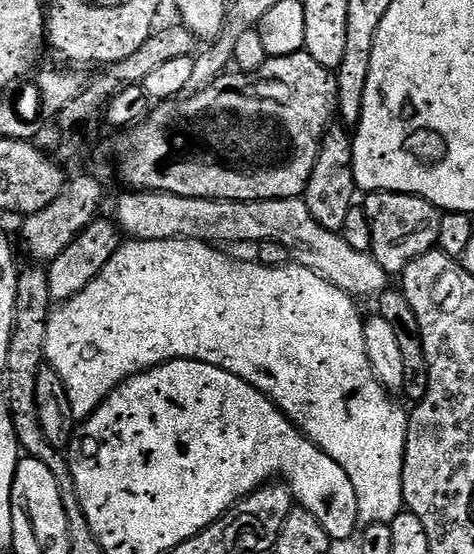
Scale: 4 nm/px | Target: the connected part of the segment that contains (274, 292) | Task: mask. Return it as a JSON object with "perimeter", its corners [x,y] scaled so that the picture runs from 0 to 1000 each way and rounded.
{"perimeter":[[[278,431],[274,437],[253,439],[238,466],[230,466],[230,473],[213,487],[213,495],[205,495],[205,502],[196,502],[196,509],[188,509],[188,516],[179,516],[179,523],[171,523],[171,531],[162,531],[105,565],[101,603],[93,621],[95,650],[110,668],[133,684],[133,693],[141,700],[141,733],[152,760],[186,758],[262,686],[274,686],[278,679],[289,679],[295,671],[312,671],[314,666],[333,664],[335,659],[352,657],[361,650],[422,650],[435,657],[458,661],[466,668],[525,690],[546,708],[557,708],[650,794],[669,803],[679,816],[694,819],[694,827],[703,827],[703,834],[711,834],[719,841],[719,848],[728,848],[728,856],[736,856],[736,870],[745,870],[745,884],[757,901],[759,948],[823,946],[854,917],[850,906],[850,829],[854,827],[863,751],[857,742],[848,744],[825,724],[831,720],[787,675],[778,639],[770,632],[770,603],[766,601],[770,578],[768,572],[757,572],[757,556],[749,551],[755,547],[730,527],[722,527],[711,516],[703,516],[660,487],[637,484],[633,477],[616,473],[601,478],[599,484],[561,484],[544,473],[519,477],[513,469],[494,469],[492,464],[477,462],[470,455],[477,453],[426,433]]]}

